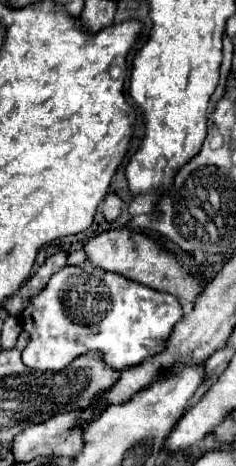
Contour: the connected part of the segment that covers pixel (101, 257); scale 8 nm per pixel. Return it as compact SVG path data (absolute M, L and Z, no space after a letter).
M121 227L121 229L111 229L105 231L101 235L91 237L85 245L83 251L87 253L87 261L91 261L93 265L97 265L99 269L117 273L125 279L137 281L141 285L147 285L151 289L157 291L165 291L171 293L179 299L187 299L187 301L195 301L195 297L201 293L201 285L199 285L199 275L191 275L187 269L183 269L177 259L163 251L153 239L139 235L139 233L131 233L129 229Z

